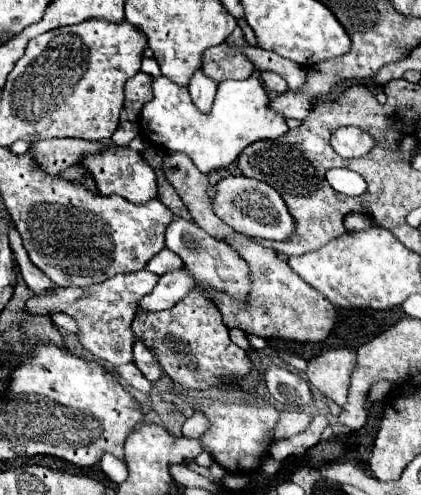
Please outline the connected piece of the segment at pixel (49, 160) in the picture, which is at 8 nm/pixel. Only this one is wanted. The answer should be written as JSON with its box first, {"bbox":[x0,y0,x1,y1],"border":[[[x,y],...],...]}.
{"bbox":[29,138,105,174],"border":[[[53,138],[53,140],[37,140],[31,144],[29,154],[37,162],[39,168],[43,168],[45,174],[49,172],[63,172],[65,168],[77,164],[85,154],[99,152],[105,148],[101,142],[89,142],[89,140],[77,140],[77,138]]]}

